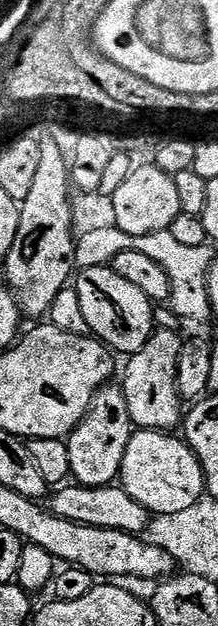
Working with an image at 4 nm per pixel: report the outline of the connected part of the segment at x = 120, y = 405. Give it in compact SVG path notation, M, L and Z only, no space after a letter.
M108 385L95 394L95 400L87 410L87 415L78 423L75 430L67 436L65 442L69 449L69 465L71 479L81 487L109 487L119 479L119 471L123 467L125 449L133 434L133 424L129 417L129 401L125 401L122 386Z

